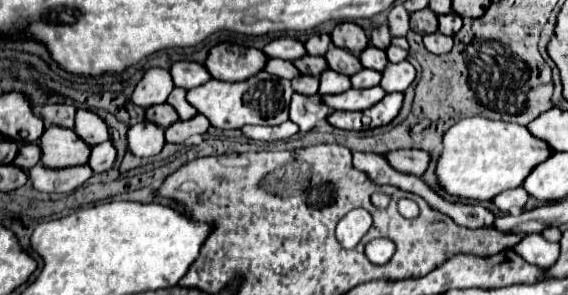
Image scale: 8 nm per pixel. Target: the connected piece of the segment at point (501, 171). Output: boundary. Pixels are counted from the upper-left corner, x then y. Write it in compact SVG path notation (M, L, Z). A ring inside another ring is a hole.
M473 116L455 122L455 126L443 134L443 150L437 158L435 176L447 194L483 202L503 190L521 186L533 166L549 156L551 148L543 140L531 136L525 126Z

